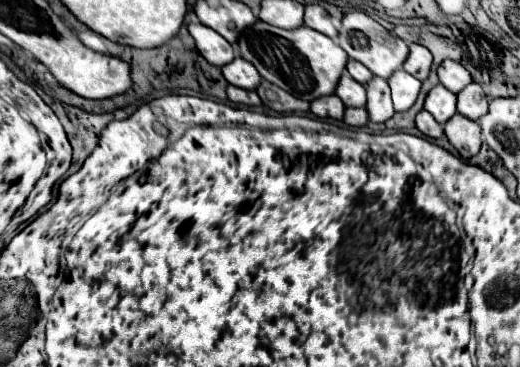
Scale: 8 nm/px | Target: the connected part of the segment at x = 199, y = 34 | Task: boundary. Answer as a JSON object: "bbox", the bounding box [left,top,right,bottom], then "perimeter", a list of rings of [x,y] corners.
{"bbox":[187,22,235,66],"perimeter":[[[189,22],[187,24],[189,34],[195,40],[197,52],[213,66],[225,66],[235,58],[233,46],[215,30],[199,24],[199,22]]]}

